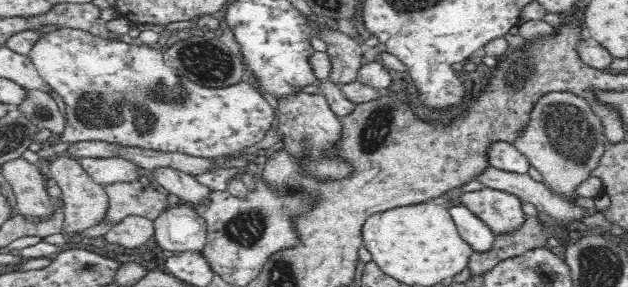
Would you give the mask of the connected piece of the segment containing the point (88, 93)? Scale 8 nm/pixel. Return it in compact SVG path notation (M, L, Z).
M72 28L54 29L42 36L30 51L40 78L58 93L64 100L66 123L60 136L50 136L40 144L48 149L58 142L74 144L84 141L100 141L115 145L116 154L108 158L84 160L81 167L94 182L110 186L118 182L139 182L142 167L133 159L125 156L126 149L154 150L156 153L182 153L200 158L213 158L219 161L232 158L247 151L253 151L256 145L272 130L275 111L266 98L254 90L244 80L220 88L206 88L188 80L168 66L163 53L149 45L127 44L112 39L102 39L83 30Z

